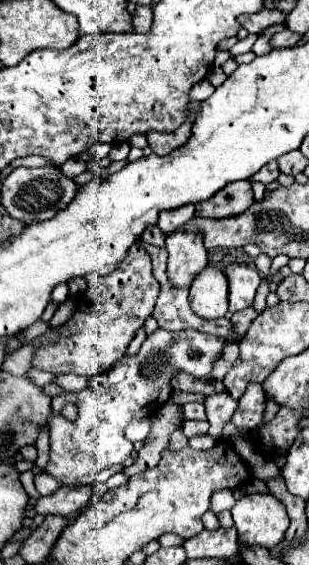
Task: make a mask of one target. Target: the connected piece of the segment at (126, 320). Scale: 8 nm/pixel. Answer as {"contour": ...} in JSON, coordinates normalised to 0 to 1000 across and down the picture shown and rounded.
{"contour":[[[447,428],[414,442],[414,457],[401,457],[362,485],[343,492],[278,488],[278,496],[285,506],[311,513],[298,542],[249,549],[214,573],[188,577],[188,602],[175,609],[117,616],[104,630],[110,651],[168,662],[233,658],[265,665],[311,665],[356,655],[356,648],[408,627],[440,584],[466,573],[505,542],[511,499],[492,492],[485,450]]]}

